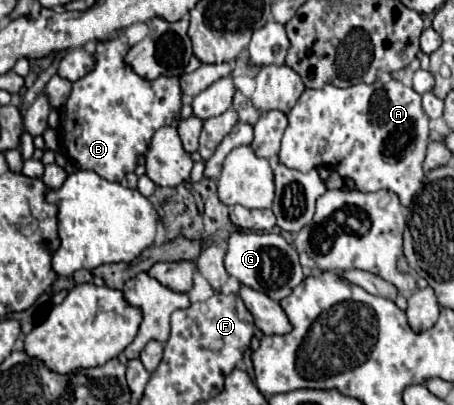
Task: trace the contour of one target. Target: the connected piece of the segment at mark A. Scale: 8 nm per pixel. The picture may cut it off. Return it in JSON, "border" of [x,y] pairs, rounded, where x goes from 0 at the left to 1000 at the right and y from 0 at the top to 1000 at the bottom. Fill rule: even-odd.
{"border":[[[855,198],[850,207],[784,207],[767,217],[740,217],[731,207],[705,222],[674,217],[652,262],[634,281],[639,306],[621,341],[621,370],[612,380],[617,400],[661,425],[678,425],[696,410],[722,405],[736,420],[744,420],[753,440],[775,440],[784,449],[784,469],[863,469],[881,484],[881,499],[899,509],[907,484],[930,459],[930,400],[943,356],[943,286],[934,281],[925,242],[930,237],[921,227],[912,227],[877,198]]]}

